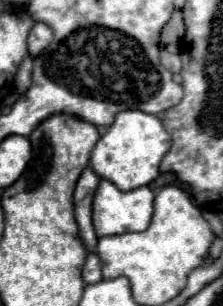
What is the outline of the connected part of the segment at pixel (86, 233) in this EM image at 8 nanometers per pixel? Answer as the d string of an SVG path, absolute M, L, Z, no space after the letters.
M86 168L82 176L78 178L76 190L74 190L74 210L76 210L76 222L80 228L80 236L88 248L94 248L98 238L92 228L92 196L96 192L96 184L100 182L100 176L92 172L92 168Z

